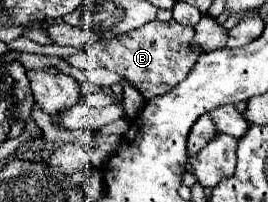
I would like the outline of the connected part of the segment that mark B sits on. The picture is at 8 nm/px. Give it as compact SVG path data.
M155 19L131 33L117 35L113 39L101 39L91 47L105 65L105 69L125 77L147 101L151 101L153 97L163 95L177 83L181 83L181 79L185 79L191 67L195 65L197 57L205 53L193 45L193 37L195 37L193 27L181 25L173 19L167 23Z

